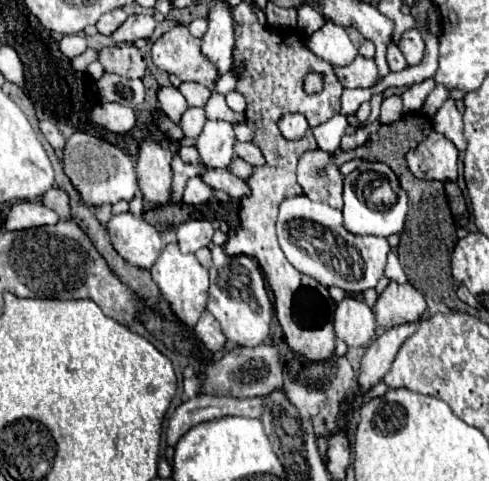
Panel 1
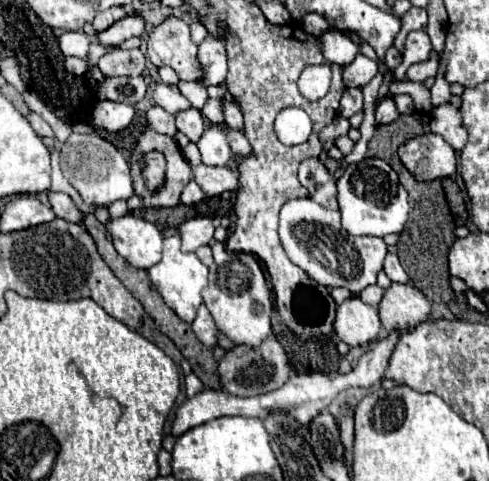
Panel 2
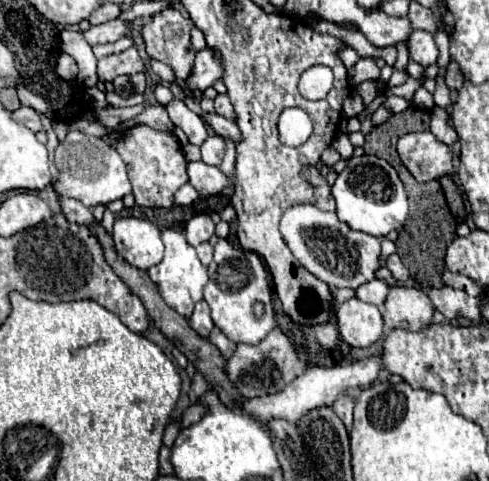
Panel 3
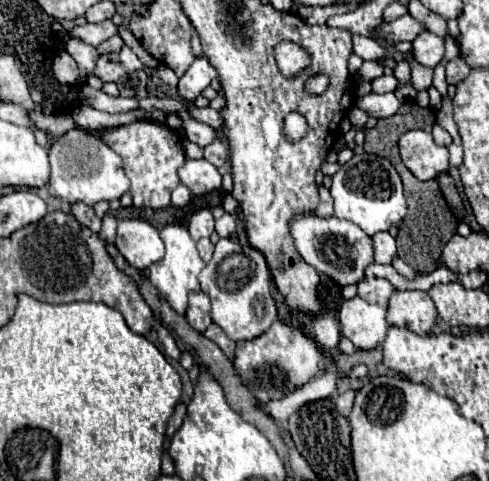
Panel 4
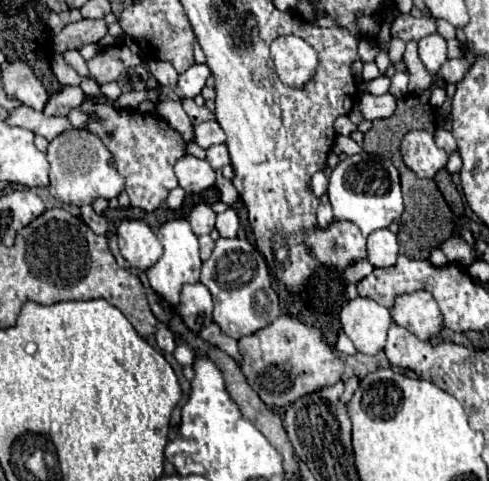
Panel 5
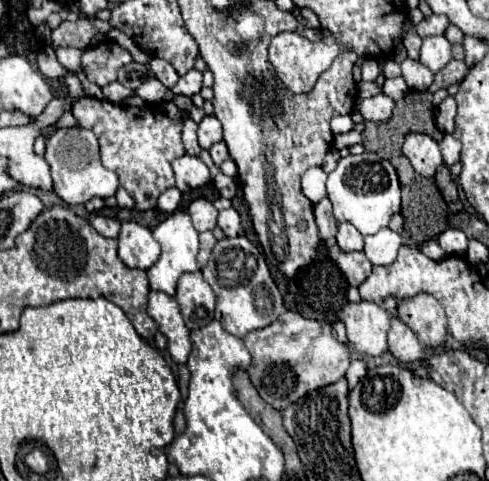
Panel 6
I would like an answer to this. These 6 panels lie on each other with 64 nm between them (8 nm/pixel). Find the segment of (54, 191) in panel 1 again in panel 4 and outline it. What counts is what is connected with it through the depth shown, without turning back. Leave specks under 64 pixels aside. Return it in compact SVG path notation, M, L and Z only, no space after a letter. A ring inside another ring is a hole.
M70 204L70 214L84 226L88 226L92 232L100 232L102 220L94 214L94 210L86 204Z

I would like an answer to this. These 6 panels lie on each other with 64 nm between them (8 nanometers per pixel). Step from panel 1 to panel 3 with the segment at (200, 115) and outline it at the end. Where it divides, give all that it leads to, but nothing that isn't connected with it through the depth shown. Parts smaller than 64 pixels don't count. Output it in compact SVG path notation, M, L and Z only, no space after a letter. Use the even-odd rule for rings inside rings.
M174 100L174 102L170 102L170 104L166 106L166 110L168 110L170 120L174 122L174 126L182 128L184 134L188 136L188 140L190 140L192 144L200 146L200 144L206 140L208 132L206 132L206 126L204 126L202 118L200 118L196 112L188 110L188 108L184 106L182 100Z

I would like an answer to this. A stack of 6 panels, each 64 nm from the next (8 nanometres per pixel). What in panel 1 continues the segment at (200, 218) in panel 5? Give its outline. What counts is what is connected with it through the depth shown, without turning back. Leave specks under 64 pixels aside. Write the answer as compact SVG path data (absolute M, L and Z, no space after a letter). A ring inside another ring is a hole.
M190 220L178 226L178 246L184 254L194 254L196 250L208 246L214 236L214 228L208 220Z

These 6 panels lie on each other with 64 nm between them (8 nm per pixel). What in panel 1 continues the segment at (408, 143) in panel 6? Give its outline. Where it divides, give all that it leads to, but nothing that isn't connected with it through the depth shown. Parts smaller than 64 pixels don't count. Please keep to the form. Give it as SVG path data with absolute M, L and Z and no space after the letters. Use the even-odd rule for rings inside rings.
M436 130L418 144L416 150L406 154L408 168L422 180L456 180L458 178L458 148Z

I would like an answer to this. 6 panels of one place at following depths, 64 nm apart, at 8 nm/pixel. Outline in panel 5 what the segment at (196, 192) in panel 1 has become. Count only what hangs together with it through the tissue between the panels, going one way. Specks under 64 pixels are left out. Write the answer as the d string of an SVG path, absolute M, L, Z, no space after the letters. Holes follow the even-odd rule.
M178 186L178 188L174 188L174 190L168 194L166 206L168 206L168 208L172 208L172 210L176 210L176 208L180 208L180 206L182 206L184 198L186 198L186 192Z

